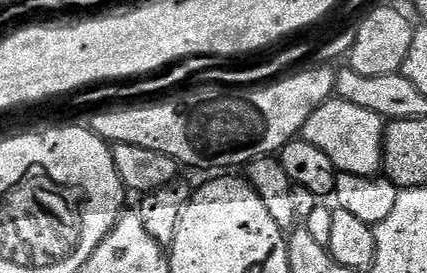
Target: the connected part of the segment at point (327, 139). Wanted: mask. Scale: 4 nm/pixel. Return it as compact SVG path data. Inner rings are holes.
M338 98L326 100L320 108L305 122L302 139L313 142L320 150L325 150L333 158L333 166L339 172L348 172L358 176L374 176L383 163L383 117L365 110L362 106L353 106Z

